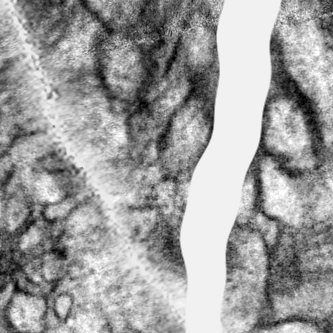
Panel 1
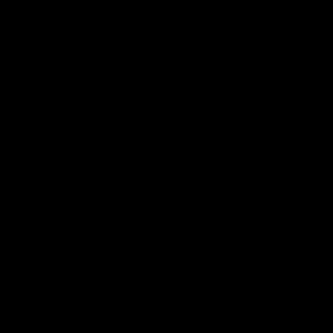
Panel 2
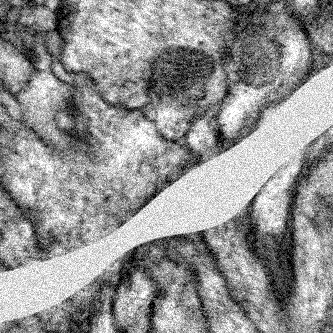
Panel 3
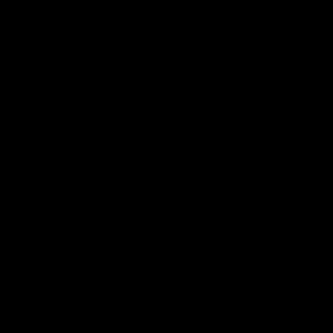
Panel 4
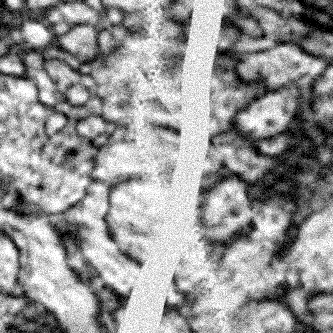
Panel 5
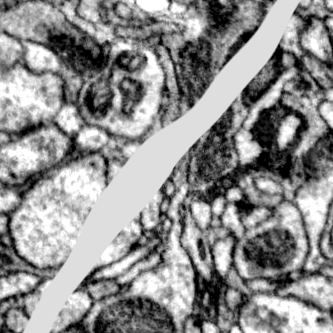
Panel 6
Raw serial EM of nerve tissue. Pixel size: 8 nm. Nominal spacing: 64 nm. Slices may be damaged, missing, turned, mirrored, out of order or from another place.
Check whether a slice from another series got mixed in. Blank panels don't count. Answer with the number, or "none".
6

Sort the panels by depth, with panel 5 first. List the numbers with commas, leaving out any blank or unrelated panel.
5, 1, 3

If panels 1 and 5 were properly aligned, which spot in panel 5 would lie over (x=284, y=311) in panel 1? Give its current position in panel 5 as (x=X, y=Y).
(x=23, y=239)

